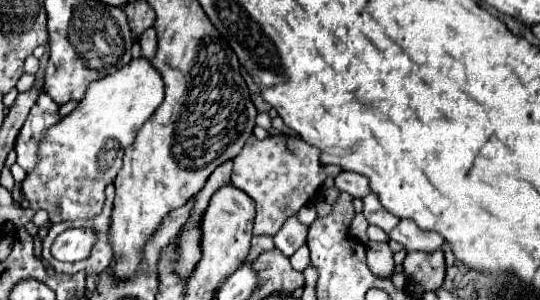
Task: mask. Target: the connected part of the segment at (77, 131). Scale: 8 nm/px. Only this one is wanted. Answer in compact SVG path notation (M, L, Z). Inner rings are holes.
M139 56L119 72L89 84L77 108L55 124L39 146L39 164L23 180L33 210L47 210L51 222L91 220L101 214L105 186L121 170L121 158L137 130L163 102L163 78L151 60Z

